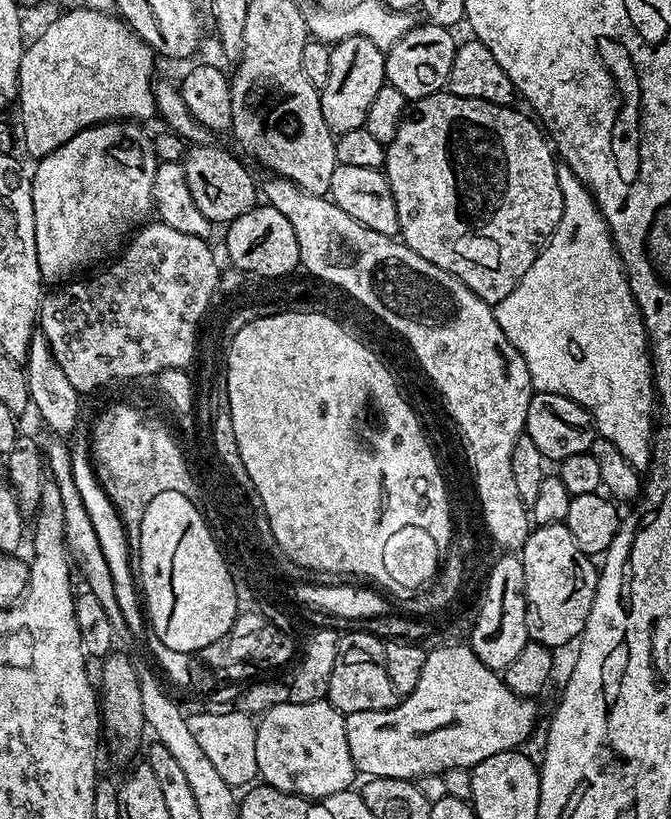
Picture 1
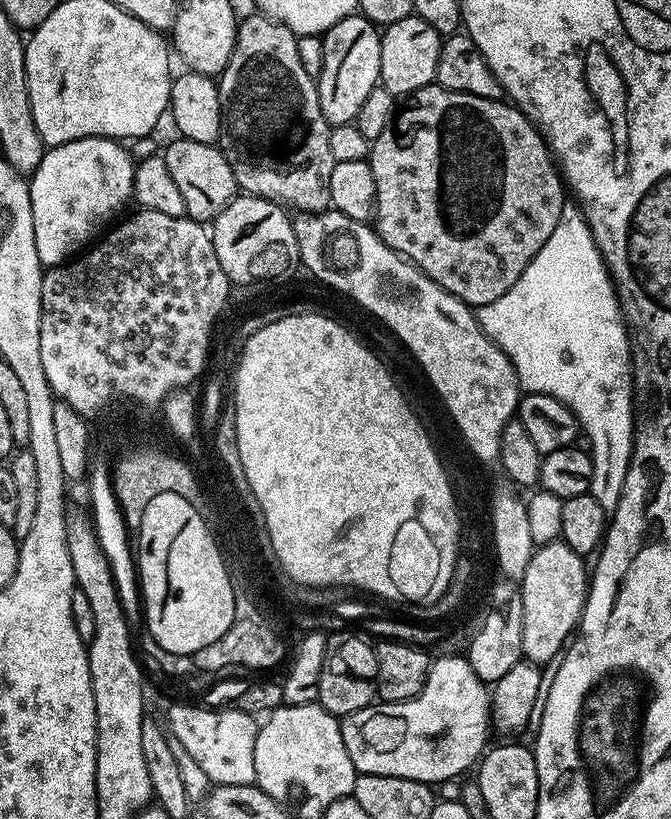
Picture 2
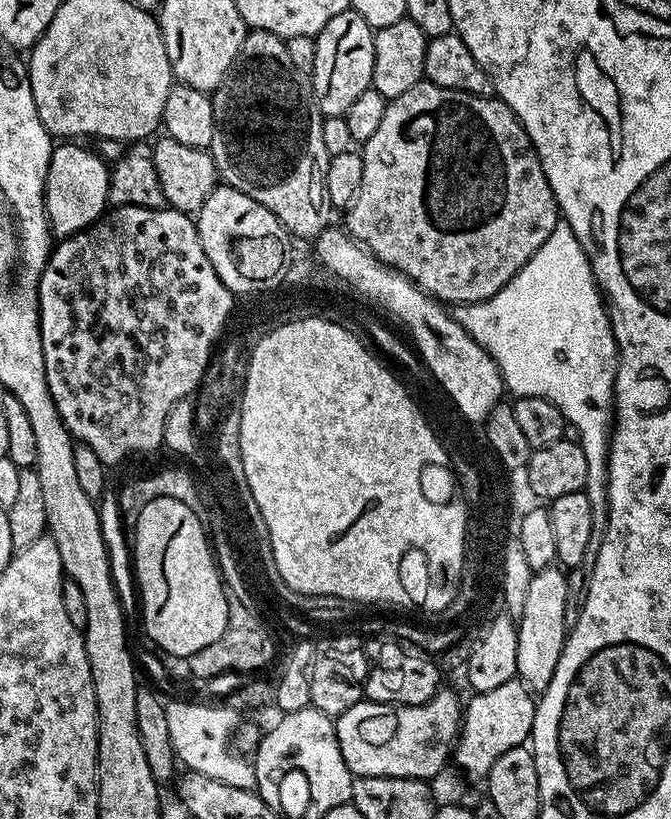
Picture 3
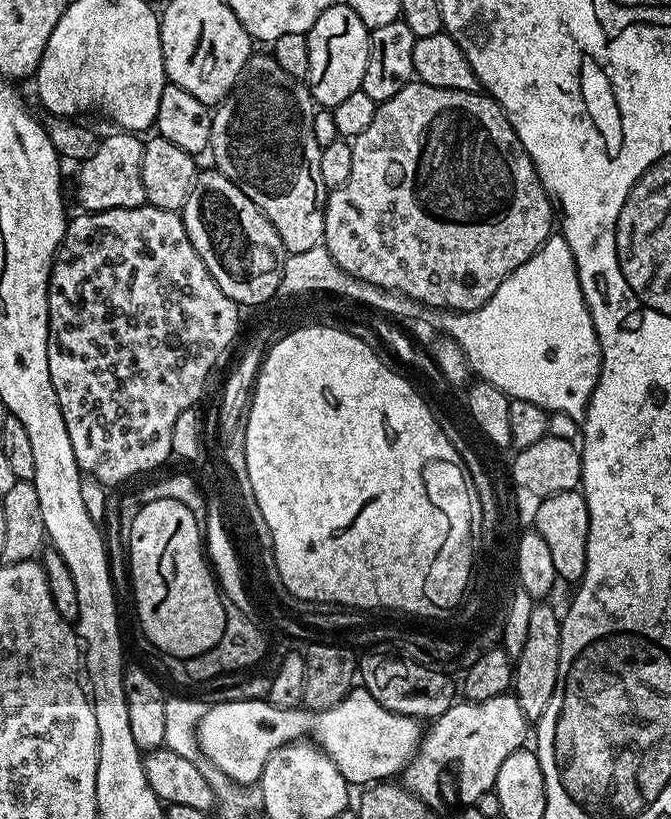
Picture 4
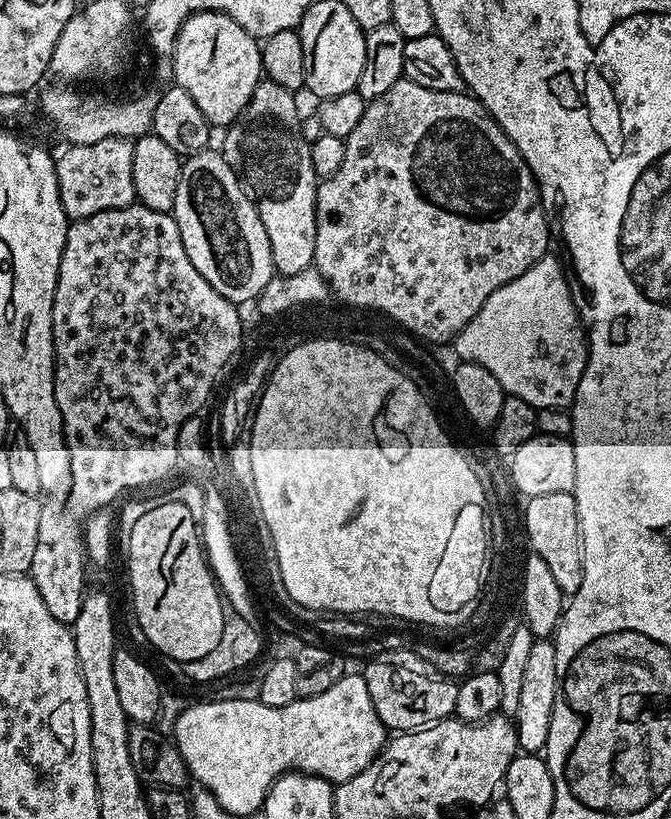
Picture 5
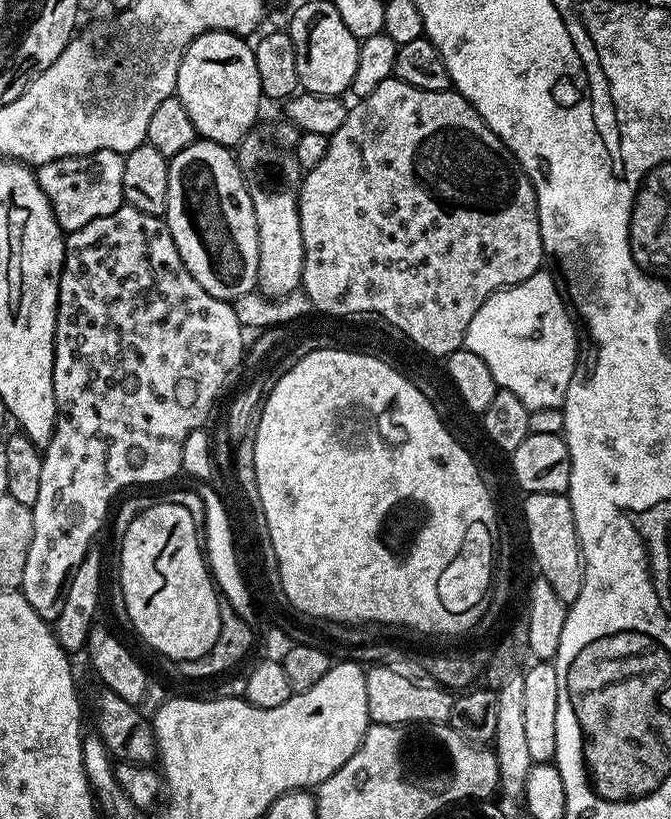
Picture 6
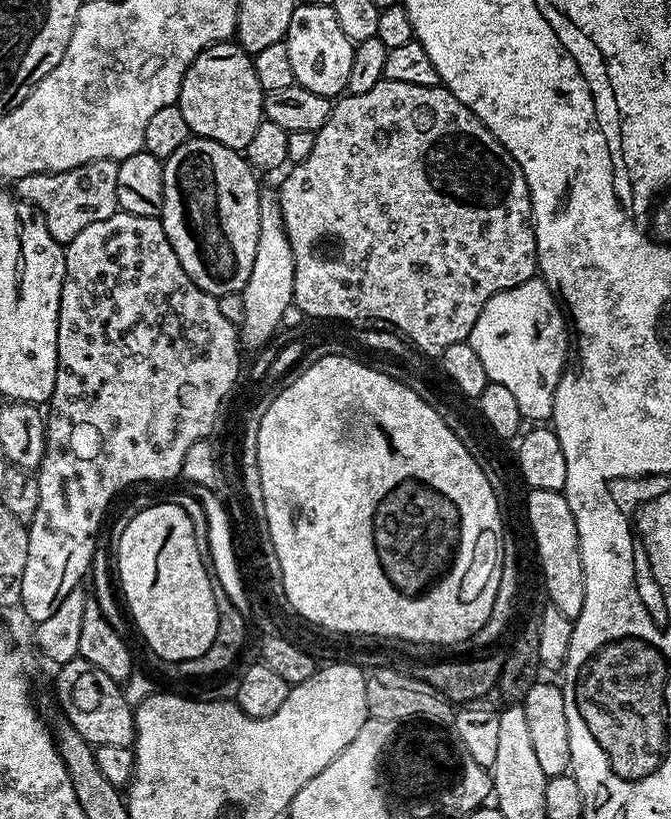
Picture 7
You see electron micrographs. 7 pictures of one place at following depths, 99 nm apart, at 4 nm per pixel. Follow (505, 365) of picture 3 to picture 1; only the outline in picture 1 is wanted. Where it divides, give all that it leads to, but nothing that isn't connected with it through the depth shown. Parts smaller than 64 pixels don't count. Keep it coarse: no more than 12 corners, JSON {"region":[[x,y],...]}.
{"region":[[588,187],[494,305],[533,389],[649,467],[644,320]]}

